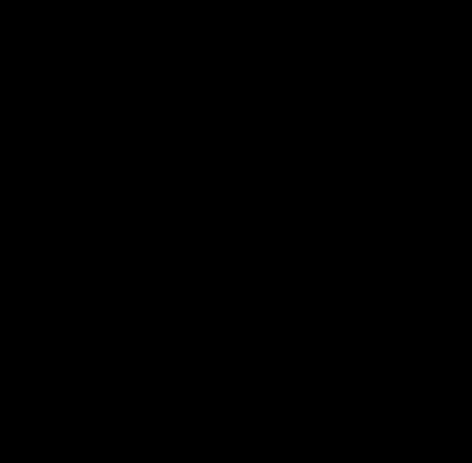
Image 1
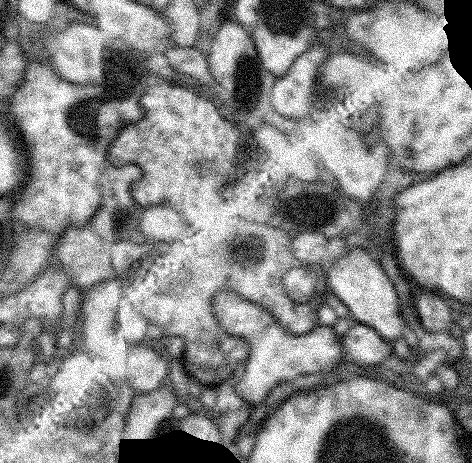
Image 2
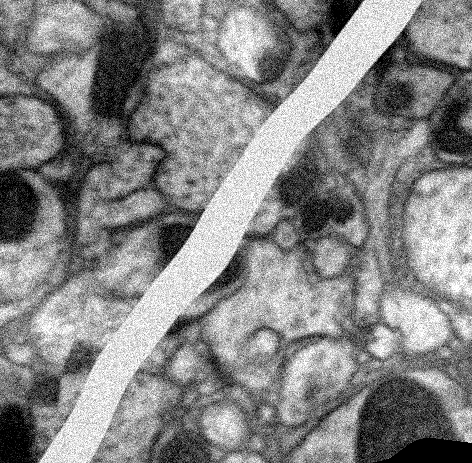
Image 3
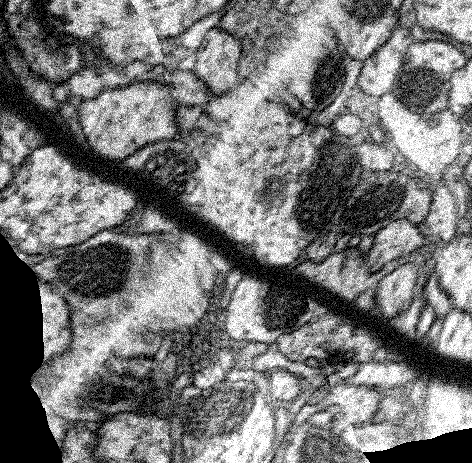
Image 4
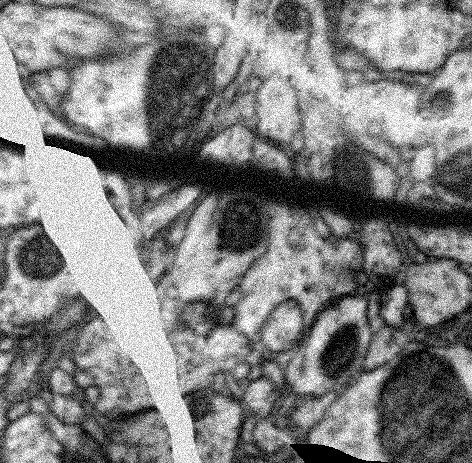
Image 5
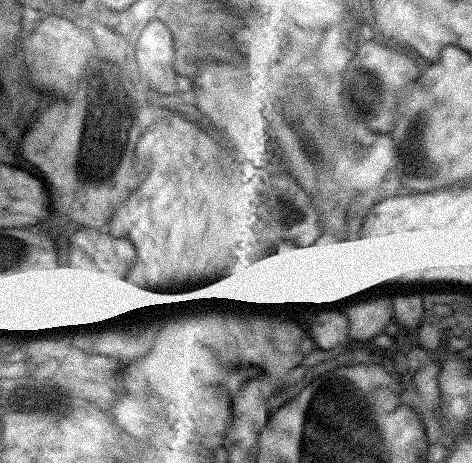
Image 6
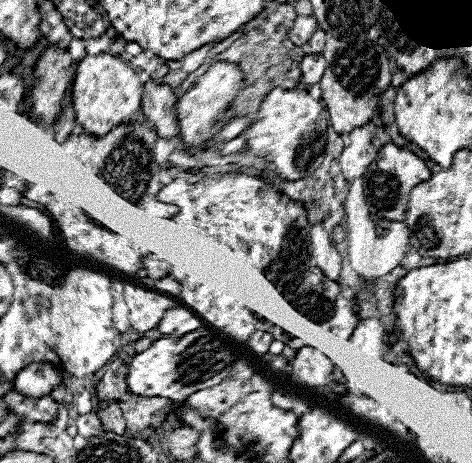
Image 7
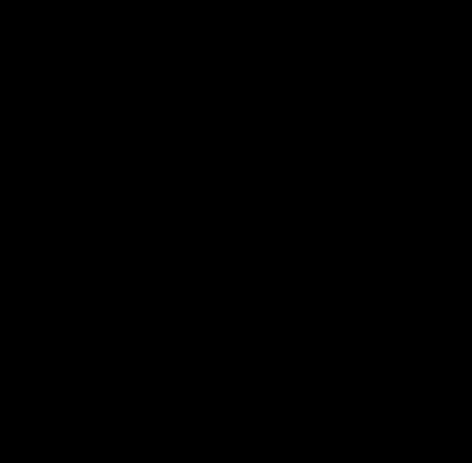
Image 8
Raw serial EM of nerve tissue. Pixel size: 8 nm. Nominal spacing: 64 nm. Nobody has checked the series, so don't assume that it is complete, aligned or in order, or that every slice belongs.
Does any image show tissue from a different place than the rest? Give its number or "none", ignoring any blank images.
none

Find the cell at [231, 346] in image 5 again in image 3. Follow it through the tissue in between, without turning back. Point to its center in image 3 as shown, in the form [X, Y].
[183, 366]

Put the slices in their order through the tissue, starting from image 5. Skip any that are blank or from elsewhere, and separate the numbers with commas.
5, 3, 6, 7, 4, 2

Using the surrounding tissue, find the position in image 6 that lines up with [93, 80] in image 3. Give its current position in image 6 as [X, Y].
[81, 137]

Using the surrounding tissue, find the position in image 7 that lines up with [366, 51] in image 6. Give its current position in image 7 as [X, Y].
[383, 155]

